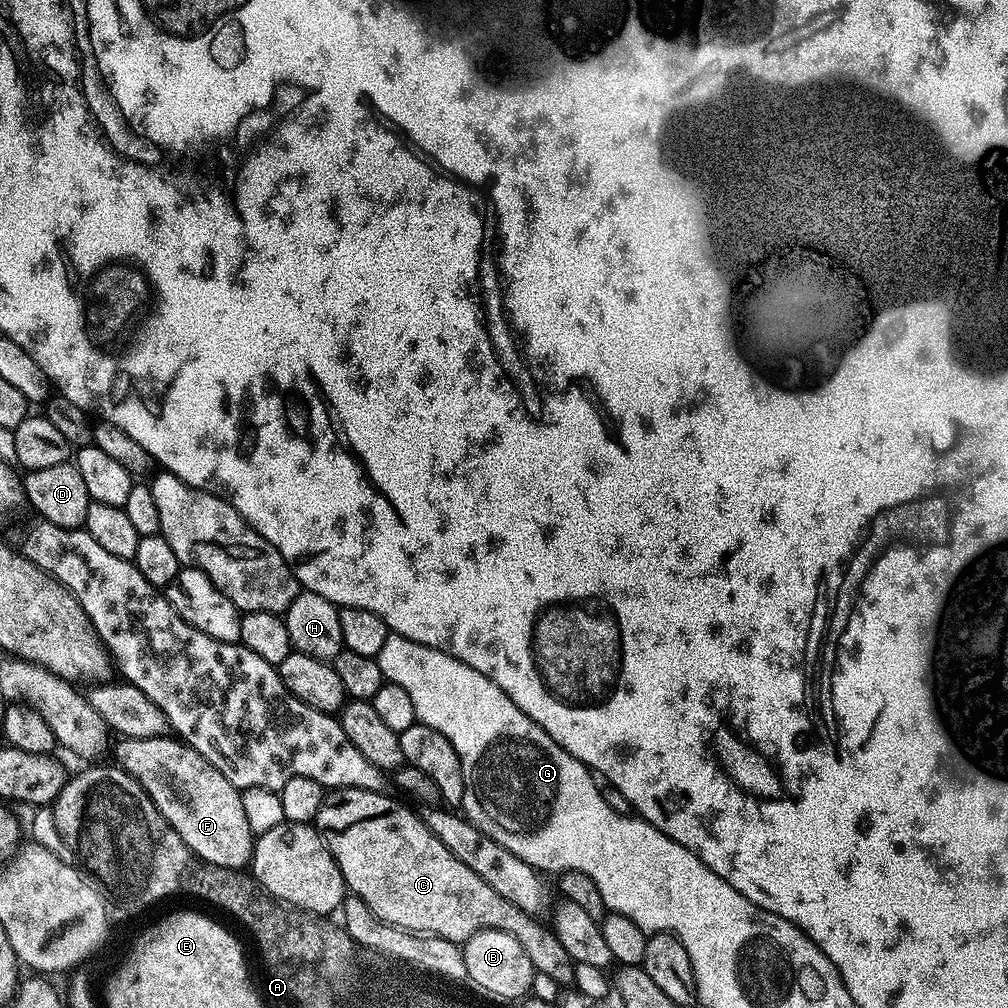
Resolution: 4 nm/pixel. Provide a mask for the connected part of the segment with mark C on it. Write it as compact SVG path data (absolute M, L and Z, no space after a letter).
M338 788L329 791L324 798L324 805L314 821L328 848L336 857L336 864L344 876L347 891L358 895L370 906L370 910L379 920L393 924L395 928L406 928L417 934L435 934L463 945L465 940L484 928L502 930L510 934L526 950L533 969L556 984L571 985L575 978L576 964L566 954L562 942L558 942L556 933L547 923L539 924L537 917L524 912L514 902L502 898L470 866L466 866L423 824L415 811L411 812L404 804L391 800L384 792L371 792L361 788Z

